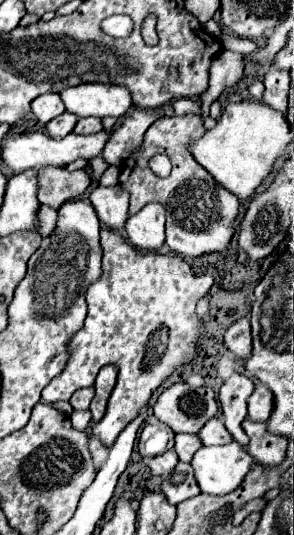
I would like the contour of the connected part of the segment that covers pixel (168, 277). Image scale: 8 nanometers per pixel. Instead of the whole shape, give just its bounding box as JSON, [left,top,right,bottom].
[44,228,212,446]

